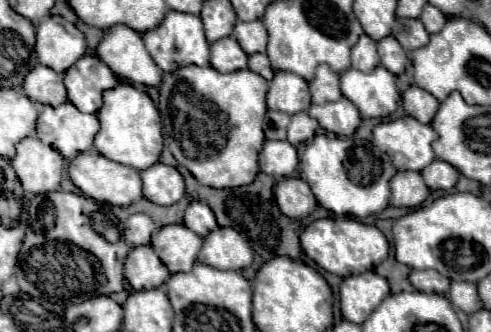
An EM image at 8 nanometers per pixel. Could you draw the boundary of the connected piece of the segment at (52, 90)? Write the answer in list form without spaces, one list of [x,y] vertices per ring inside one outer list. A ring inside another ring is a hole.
[[[37,65],[33,71],[29,71],[23,81],[23,91],[29,95],[29,99],[51,107],[59,107],[67,101],[63,75],[45,65]]]

